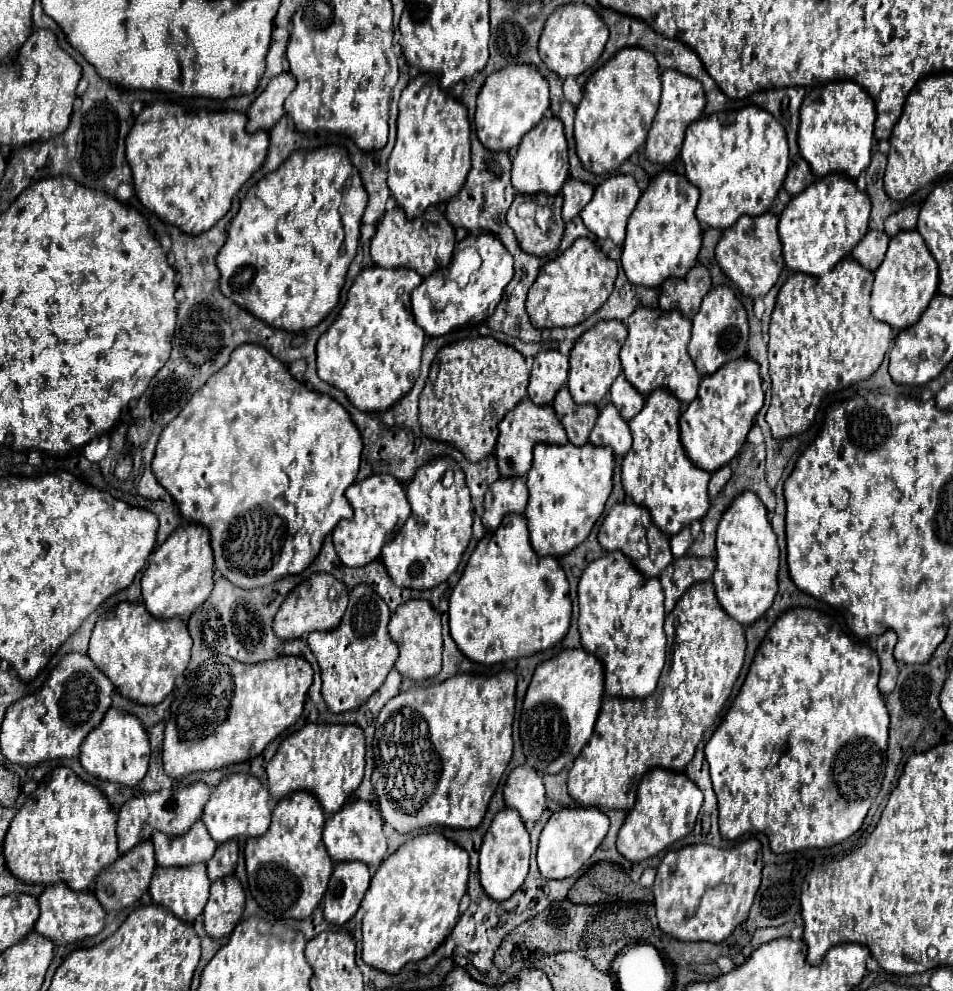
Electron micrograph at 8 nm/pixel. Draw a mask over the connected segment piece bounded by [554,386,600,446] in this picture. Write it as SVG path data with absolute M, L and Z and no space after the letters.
M562 386L562 390L554 398L554 410L556 410L558 420L562 422L566 434L568 434L568 442L574 446L586 444L588 434L590 434L590 430L598 418L598 412L600 412L598 406L576 404L572 400L568 388Z

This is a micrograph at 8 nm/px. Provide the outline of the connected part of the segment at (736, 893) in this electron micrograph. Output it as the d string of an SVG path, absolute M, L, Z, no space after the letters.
M756 838L734 848L692 844L670 850L652 886L658 926L664 934L684 942L722 942L748 916L762 878L762 846Z

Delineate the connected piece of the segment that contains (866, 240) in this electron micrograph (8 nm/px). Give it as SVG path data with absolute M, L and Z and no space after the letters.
M870 230L852 250L852 256L868 270L876 270L880 266L880 262L884 260L886 248L888 248L888 234L886 232L878 232L878 230Z

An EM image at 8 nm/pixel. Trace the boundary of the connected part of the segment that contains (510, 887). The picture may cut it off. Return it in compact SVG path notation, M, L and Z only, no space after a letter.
M510 808L500 810L494 816L494 820L484 836L482 848L480 848L480 868L478 870L480 870L480 884L482 884L484 892L494 900L510 898L526 880L528 856L530 856L530 838L528 838L528 830L526 830L524 822Z

